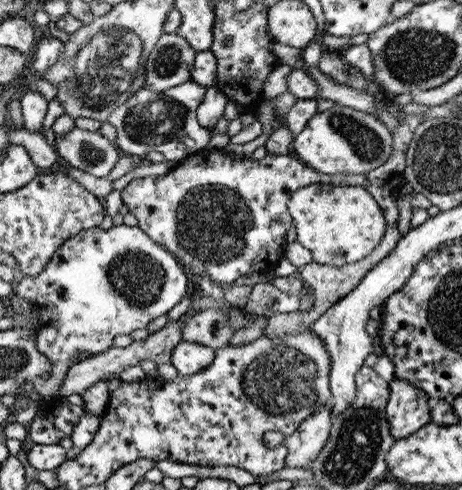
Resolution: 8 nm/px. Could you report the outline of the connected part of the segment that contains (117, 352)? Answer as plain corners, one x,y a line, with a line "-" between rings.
169,321
165,326
162,326
160,330
156,330
154,334
146,336
144,340
133,341
125,348
108,348
105,352
94,354
94,356
89,356
86,360
70,365
66,375
62,377
60,387
58,387
58,396
66,397
70,396
70,394
80,395
91,385
101,380
101,378
104,378
104,380
106,380
106,378
114,378
114,375
118,376
124,369
136,366
143,360
150,360
155,364
170,364
170,352
172,352
172,348
182,341
180,332
182,326
182,322

